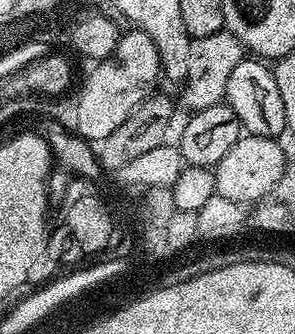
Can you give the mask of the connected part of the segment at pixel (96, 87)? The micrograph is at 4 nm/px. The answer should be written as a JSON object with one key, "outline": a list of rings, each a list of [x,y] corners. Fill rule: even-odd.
{"outline":[[[138,27],[122,33],[115,53],[108,60],[100,60],[87,76],[79,97],[75,100],[75,109],[72,110],[72,120],[69,127],[82,140],[94,141],[106,138],[135,110],[143,100],[156,91],[155,83],[161,80],[159,54],[157,46],[151,47],[153,38],[145,34]]]}

